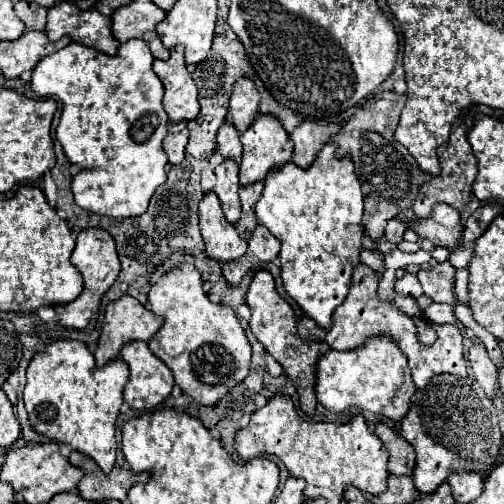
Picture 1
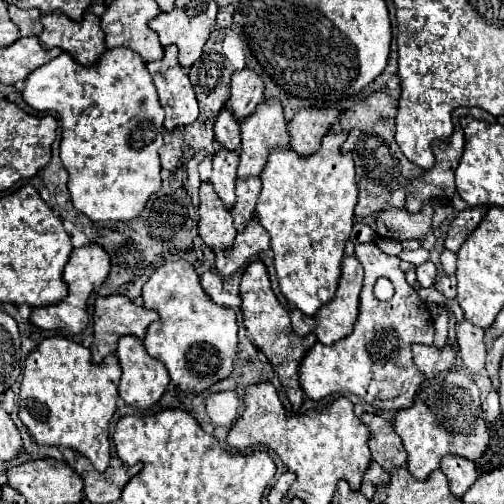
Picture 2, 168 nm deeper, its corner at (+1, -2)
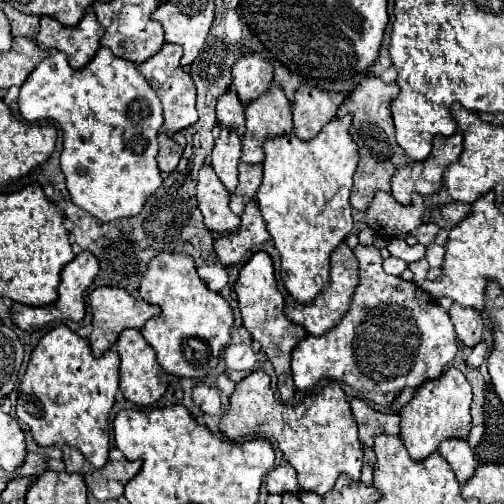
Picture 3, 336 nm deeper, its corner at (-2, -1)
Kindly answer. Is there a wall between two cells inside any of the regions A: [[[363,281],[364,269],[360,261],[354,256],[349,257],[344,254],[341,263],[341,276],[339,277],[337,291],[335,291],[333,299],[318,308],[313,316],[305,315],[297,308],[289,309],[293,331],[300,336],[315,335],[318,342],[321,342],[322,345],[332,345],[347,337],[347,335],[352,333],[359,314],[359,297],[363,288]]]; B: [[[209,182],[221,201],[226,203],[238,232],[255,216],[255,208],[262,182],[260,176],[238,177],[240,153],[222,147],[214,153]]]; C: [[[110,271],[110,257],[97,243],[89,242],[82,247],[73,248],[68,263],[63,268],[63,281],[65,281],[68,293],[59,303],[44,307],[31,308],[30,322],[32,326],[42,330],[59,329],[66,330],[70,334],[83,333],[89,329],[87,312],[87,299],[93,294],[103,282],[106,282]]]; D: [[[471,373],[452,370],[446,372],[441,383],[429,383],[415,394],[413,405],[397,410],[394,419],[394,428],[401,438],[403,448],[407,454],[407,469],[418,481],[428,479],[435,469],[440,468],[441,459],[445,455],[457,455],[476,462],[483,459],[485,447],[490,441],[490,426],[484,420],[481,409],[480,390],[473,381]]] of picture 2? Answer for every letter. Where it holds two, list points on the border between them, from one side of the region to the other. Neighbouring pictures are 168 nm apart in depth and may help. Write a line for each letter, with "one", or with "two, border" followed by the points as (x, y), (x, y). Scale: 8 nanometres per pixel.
A: one
B: two, border (238, 177), (235, 180), (235, 200), (230, 210)
C: one
D: one

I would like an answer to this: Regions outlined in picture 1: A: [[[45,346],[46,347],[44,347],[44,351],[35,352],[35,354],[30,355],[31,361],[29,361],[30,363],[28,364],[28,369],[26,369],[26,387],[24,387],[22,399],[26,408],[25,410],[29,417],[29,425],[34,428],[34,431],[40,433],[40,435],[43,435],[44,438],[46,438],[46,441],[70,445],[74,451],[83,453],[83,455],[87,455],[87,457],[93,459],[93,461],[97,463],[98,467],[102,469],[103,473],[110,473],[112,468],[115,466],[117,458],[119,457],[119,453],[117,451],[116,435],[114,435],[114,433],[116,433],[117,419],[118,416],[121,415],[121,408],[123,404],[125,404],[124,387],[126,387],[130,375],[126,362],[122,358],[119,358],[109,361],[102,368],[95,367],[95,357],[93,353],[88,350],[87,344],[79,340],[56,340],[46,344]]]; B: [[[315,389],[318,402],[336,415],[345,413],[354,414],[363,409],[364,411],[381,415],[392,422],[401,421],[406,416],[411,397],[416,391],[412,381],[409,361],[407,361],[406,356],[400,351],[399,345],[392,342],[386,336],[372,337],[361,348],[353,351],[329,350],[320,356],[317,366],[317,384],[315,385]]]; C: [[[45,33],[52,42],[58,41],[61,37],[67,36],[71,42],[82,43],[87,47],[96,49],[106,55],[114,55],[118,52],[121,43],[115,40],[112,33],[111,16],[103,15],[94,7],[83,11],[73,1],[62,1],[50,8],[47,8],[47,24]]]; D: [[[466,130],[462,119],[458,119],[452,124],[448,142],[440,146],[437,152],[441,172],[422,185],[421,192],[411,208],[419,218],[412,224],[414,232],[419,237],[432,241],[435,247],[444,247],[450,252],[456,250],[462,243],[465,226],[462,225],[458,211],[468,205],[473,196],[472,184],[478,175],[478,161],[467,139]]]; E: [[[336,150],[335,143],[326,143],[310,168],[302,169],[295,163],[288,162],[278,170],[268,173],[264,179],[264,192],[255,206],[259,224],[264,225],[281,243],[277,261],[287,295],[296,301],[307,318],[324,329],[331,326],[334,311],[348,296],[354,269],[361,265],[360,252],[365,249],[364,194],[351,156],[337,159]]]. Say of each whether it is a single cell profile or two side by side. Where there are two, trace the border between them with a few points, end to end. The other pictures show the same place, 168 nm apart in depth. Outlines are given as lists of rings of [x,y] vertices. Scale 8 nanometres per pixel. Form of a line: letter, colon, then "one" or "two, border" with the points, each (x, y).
A: one
B: one
C: one
D: two, border (459, 209), (446, 202), (438, 202), (432, 207), (432, 211), (428, 216), (419, 219)
E: one

